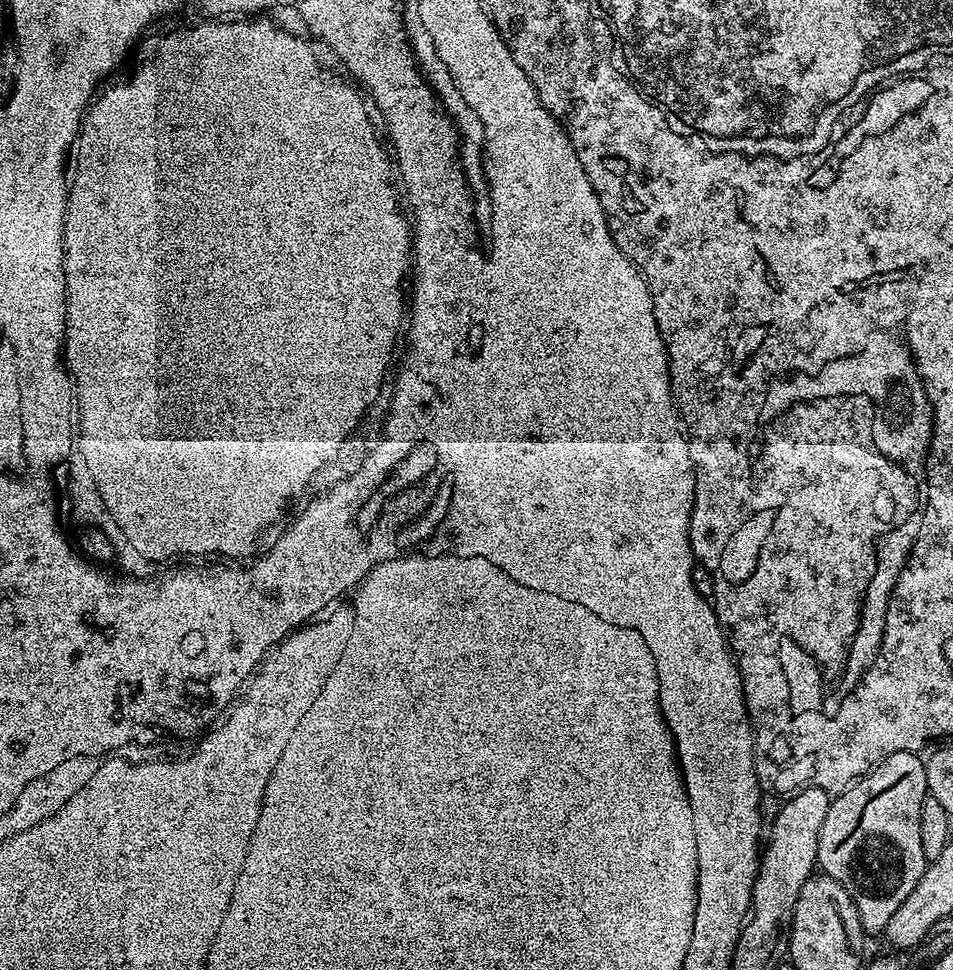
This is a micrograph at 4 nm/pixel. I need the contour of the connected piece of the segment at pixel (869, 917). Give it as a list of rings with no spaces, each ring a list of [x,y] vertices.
[[[895,752],[868,775],[861,776],[852,787],[844,789],[828,805],[826,822],[822,822],[822,830],[818,834],[816,863],[823,875],[837,880],[846,894],[850,894],[865,933],[883,933],[894,910],[906,902],[910,890],[914,890],[914,886],[918,886],[918,878],[922,878],[926,861],[922,854],[922,838],[918,835],[918,822],[922,818],[922,802],[927,795],[924,760],[914,752]]]

